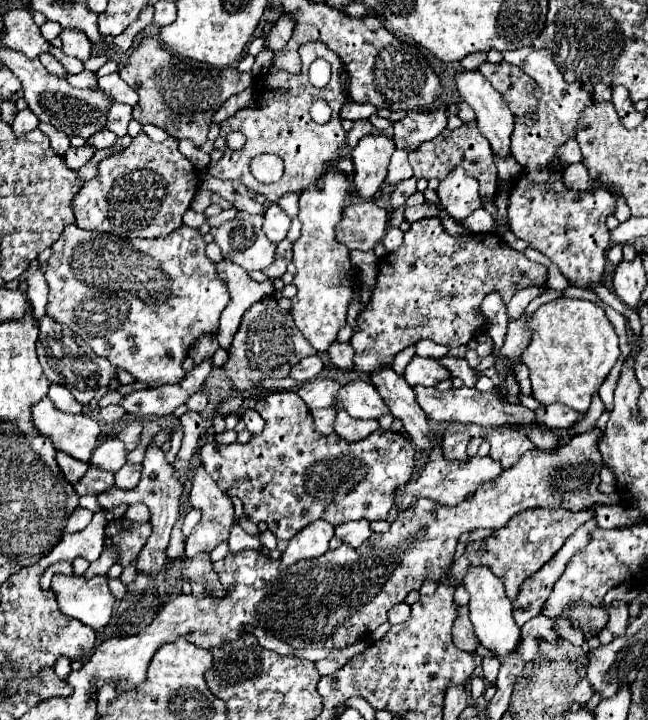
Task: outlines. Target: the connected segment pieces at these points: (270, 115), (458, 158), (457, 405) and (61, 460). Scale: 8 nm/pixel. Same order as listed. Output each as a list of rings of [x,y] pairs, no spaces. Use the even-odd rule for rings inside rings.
[[[310,42],[300,48],[300,58],[302,58],[302,74],[292,76],[282,70],[268,70],[262,74],[260,82],[260,92],[262,100],[268,102],[266,108],[250,108],[250,110],[240,110],[232,118],[224,120],[220,126],[220,136],[216,138],[216,148],[224,150],[224,158],[219,160],[214,166],[208,166],[206,172],[214,178],[220,180],[240,180],[244,186],[248,186],[252,192],[264,194],[272,204],[278,202],[286,192],[302,192],[314,180],[318,180],[328,168],[340,170],[346,174],[346,178],[352,182],[354,178],[354,164],[350,158],[350,146],[346,144],[346,132],[342,130],[340,124],[340,108],[346,104],[346,94],[344,94],[344,82],[342,82],[342,72],[340,72],[340,60],[338,56],[328,50],[320,42]],[[316,58],[326,58],[332,64],[332,78],[324,88],[316,88],[308,80],[308,68]],[[314,100],[326,100],[328,106],[332,108],[332,120],[326,124],[316,124],[310,118],[310,106]],[[230,132],[242,132],[246,136],[246,144],[242,150],[230,150],[226,144],[226,136]],[[256,154],[278,154],[284,160],[284,176],[276,184],[260,184],[252,174],[250,174],[250,158]]]
[[[474,120],[464,122],[456,130],[446,128],[434,140],[430,140],[426,144],[420,144],[420,148],[410,152],[408,158],[410,158],[410,164],[414,168],[416,178],[442,180],[450,170],[454,170],[456,166],[462,166],[468,176],[472,176],[480,182],[480,194],[482,194],[484,200],[488,200],[496,194],[496,166],[494,166],[494,158],[492,158],[492,148],[490,148],[490,142],[480,134]]]
[[[418,386],[416,390],[416,400],[420,404],[420,408],[426,412],[426,416],[430,420],[436,422],[472,422],[472,424],[480,424],[480,426],[506,426],[506,424],[524,424],[524,418],[534,424],[534,414],[528,412],[524,406],[520,404],[506,404],[496,396],[496,390],[490,394],[482,394],[476,388],[452,388],[448,392],[440,392],[436,388],[426,388],[426,386]]]
[[[58,452],[56,460],[70,484],[78,484],[78,480],[82,478],[82,472],[88,472],[88,468],[90,468],[90,464],[82,464],[78,460],[72,460],[72,456],[66,456],[62,452]]]

